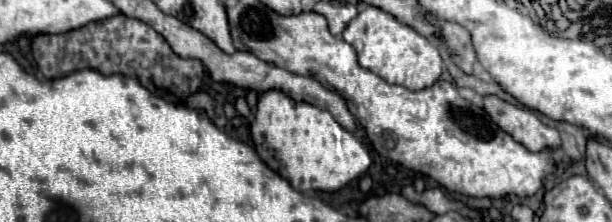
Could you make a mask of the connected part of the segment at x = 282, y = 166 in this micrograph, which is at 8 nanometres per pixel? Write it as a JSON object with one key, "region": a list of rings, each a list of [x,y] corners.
{"region":[[[266,91],[260,97],[250,131],[260,159],[300,193],[310,189],[334,193],[364,175],[372,163],[366,145],[338,125],[328,111],[296,103],[280,91]]]}

